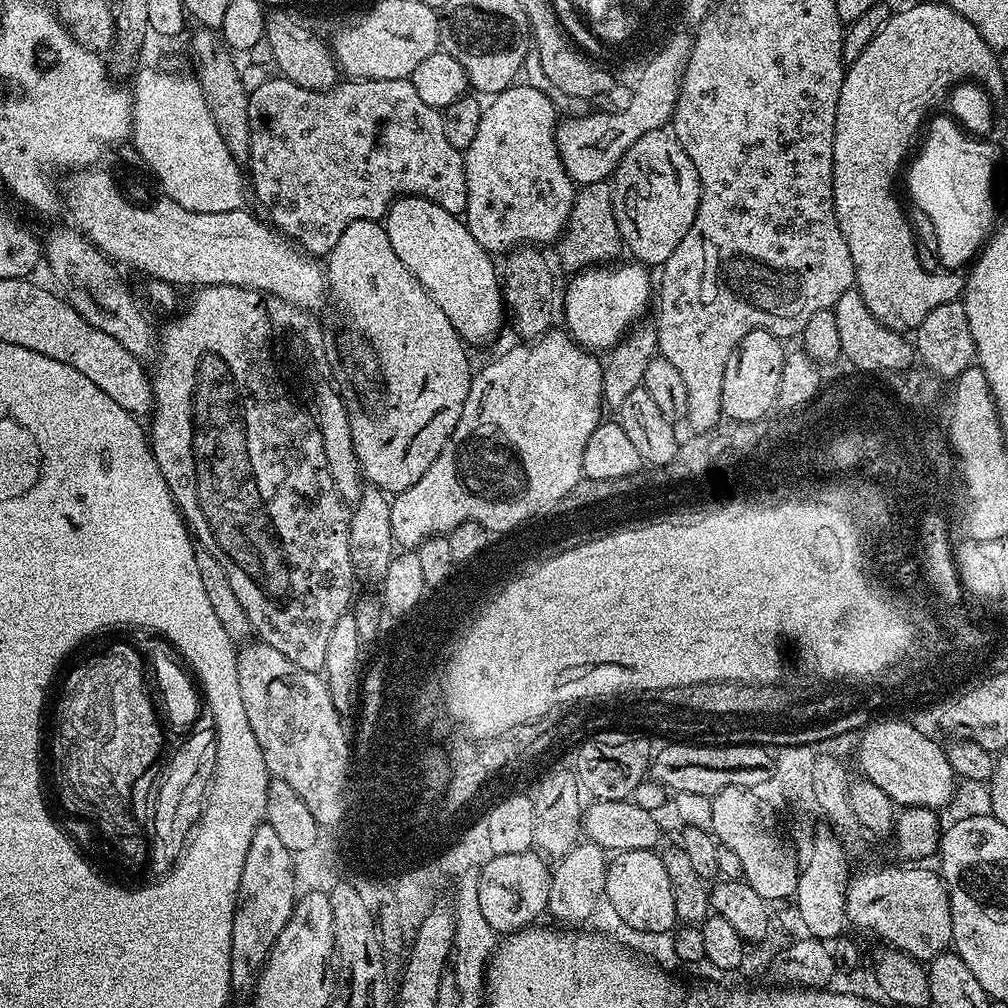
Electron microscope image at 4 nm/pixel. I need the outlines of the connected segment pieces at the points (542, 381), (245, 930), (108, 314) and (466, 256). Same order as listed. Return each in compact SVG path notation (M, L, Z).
M550 330L545 336L538 337L537 340L528 342L516 342L509 352L501 354L497 360L492 360L484 369L477 371L472 378L470 394L466 394L466 406L462 406L462 414L458 418L458 426L454 434L446 442L442 454L434 458L434 466L414 482L406 490L395 493L390 500L390 530L392 539L401 549L415 550L419 548L423 540L428 540L431 536L442 536L453 532L457 526L467 520L478 522L483 528L487 528L493 533L507 533L511 531L516 524L516 520L533 519L539 517L545 510L551 509L564 496L570 494L575 486L582 479L582 454L586 450L586 442L590 442L590 434L602 422L600 408L604 404L604 395L602 394L602 378L604 377L604 364L599 355L593 354L589 349L580 347L567 331Z
M267 822L254 830L250 850L246 850L246 866L242 866L242 882L236 887L236 913L230 946L230 978L233 989L245 994L253 991L256 977L264 967L266 958L282 934L282 926L294 910L298 893L294 882L293 853L282 846L278 834Z
M67 227L52 228L42 236L42 256L46 264L48 260L49 266L56 271L56 280L65 288L63 291L67 293L68 303L75 306L90 326L98 326L98 330L122 342L122 346L126 346L126 350L130 350L130 354L137 356L141 362L147 361L147 356L155 357L158 352L157 329L152 329L139 304L124 289L113 261L95 248L83 232Z
M402 196L398 200L393 200L392 205L388 208L388 214L383 221L386 234L390 238L390 246L394 246L394 254L398 254L398 258L402 258L402 262L406 262L406 270L410 270L414 274L414 278L418 278L418 282L422 282L422 286L430 294L430 298L434 298L434 302L438 302L438 306L442 306L442 310L446 314L446 318L450 318L450 322L454 326L454 330L460 335L460 339L472 344L484 344L487 340L492 340L500 332L500 323L505 323L506 309L502 299L502 280L498 275L498 264L494 261L493 253L487 252L480 243L474 238L474 234L470 234L467 223L459 216L452 216L446 210L442 210L440 204L428 200L425 196Z

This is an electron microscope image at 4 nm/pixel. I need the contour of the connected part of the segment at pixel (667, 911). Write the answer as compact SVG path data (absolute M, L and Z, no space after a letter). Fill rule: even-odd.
M634 849L615 853L608 862L603 899L614 908L618 918L634 930L662 929L678 920L664 856L653 849Z

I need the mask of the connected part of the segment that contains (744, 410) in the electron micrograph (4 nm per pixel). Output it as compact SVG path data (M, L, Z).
M754 330L738 342L734 354L730 354L730 362L726 362L726 374L722 378L722 410L729 421L740 424L752 421L763 421L767 412L777 407L780 399L780 383L782 382L782 366L786 359L786 351L781 337L770 334L766 330Z

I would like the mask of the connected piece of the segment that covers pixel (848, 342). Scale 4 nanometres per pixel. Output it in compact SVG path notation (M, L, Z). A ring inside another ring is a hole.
M855 287L846 290L842 298L838 298L834 309L838 322L838 342L843 359L849 360L856 368L864 372L898 372L911 369L914 362L914 344L903 332L895 332L892 328L882 326L870 310L866 310L866 302L862 302L862 294Z

